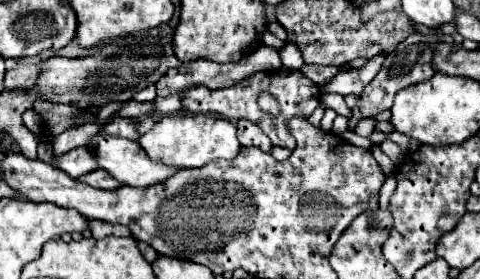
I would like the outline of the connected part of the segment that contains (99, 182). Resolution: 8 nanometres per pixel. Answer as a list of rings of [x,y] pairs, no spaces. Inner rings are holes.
[[[94,170],[94,172],[88,172],[84,176],[78,178],[82,184],[88,184],[88,186],[94,186],[94,188],[102,188],[102,190],[116,190],[122,186],[122,182],[116,182],[106,170]]]

